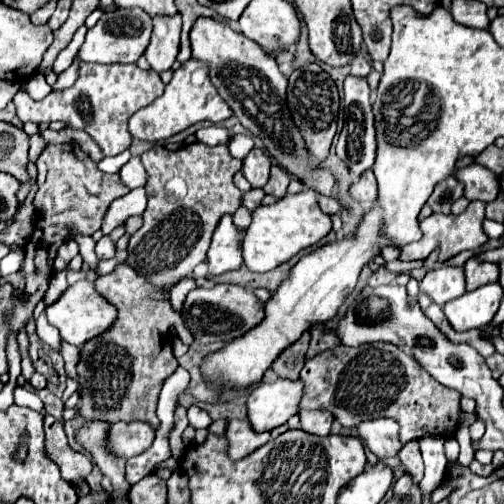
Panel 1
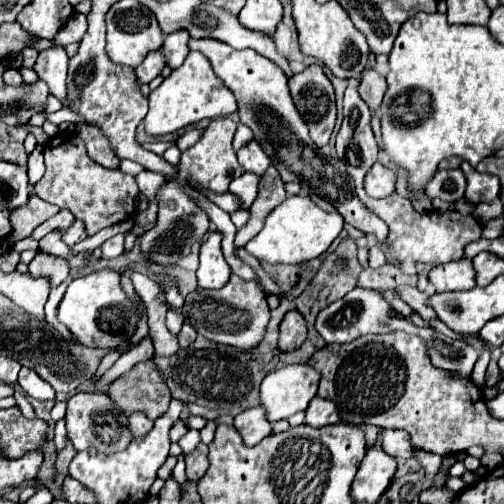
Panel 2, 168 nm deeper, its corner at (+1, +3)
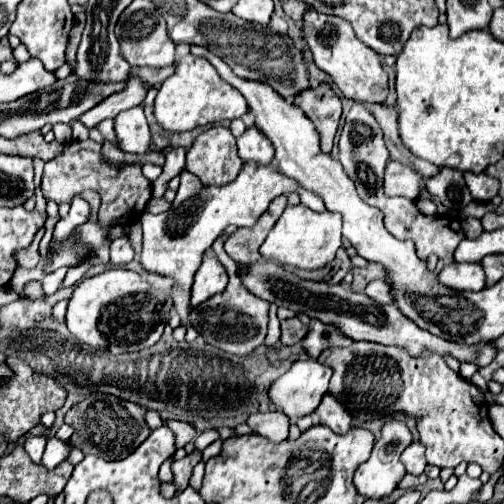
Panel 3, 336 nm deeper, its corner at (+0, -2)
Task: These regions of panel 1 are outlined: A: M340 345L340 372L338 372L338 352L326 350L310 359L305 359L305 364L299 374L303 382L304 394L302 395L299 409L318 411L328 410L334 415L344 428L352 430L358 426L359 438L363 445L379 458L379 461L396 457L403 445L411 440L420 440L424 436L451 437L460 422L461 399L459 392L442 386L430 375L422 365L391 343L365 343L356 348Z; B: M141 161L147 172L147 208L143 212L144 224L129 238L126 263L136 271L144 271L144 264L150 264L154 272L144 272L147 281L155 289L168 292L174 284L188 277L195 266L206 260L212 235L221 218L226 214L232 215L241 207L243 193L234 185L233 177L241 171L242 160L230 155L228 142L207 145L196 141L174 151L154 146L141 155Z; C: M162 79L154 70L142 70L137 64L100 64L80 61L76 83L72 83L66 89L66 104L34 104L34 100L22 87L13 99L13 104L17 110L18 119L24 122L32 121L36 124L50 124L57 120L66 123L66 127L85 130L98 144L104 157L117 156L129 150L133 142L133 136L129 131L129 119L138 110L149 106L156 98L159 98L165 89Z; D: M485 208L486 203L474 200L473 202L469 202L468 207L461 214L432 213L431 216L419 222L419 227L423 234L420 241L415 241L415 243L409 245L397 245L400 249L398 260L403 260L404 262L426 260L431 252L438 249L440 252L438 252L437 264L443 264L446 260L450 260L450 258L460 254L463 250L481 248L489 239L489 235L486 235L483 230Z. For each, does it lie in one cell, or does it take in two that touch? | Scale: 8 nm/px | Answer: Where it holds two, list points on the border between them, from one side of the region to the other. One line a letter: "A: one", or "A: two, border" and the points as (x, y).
A: two, border (357, 425), (366, 420), (389, 417), (398, 424), (398, 436), (403, 444)
B: one
C: one
D: one

